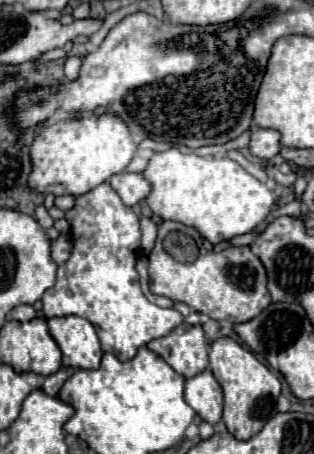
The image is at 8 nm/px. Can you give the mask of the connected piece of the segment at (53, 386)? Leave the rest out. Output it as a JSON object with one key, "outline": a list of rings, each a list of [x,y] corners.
{"outline":[[[62,367],[60,371],[56,371],[54,375],[48,375],[48,377],[44,379],[42,389],[44,389],[48,395],[58,395],[60,387],[64,385],[64,381],[66,381],[72,373],[74,373],[74,369],[70,369],[70,367]]]}

